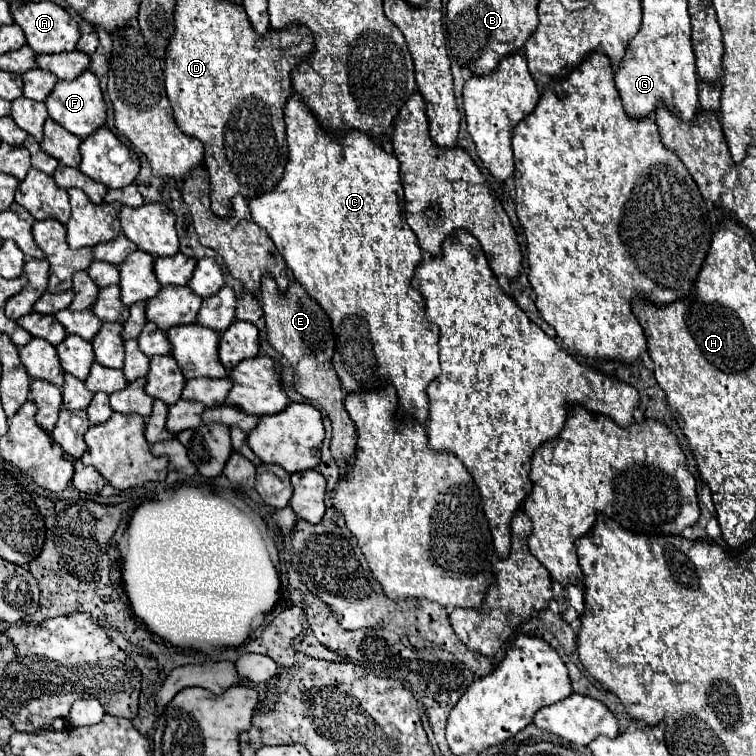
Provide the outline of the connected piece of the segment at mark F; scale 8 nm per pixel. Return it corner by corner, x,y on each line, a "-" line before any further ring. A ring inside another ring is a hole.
84,71
74,81
58,81
54,91
46,99
46,107
48,107
50,117
58,125
62,125
64,129
68,129
70,133
82,139
106,123
106,103
100,91
100,81
92,71

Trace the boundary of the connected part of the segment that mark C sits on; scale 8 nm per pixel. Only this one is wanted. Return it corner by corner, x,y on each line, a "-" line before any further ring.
296,93
286,101
284,121
288,141
284,175
270,193
250,199
248,207
252,219
270,235
288,267
294,271
294,277
332,319
332,329
338,337
334,369
346,393
376,389
382,381
390,381
398,393
400,413
408,413
418,423
426,425
426,387
440,375
438,327
426,319
424,297
410,285
414,269
422,261
422,253
404,217
404,189
400,183
398,159
362,131
334,135
322,129
316,115

